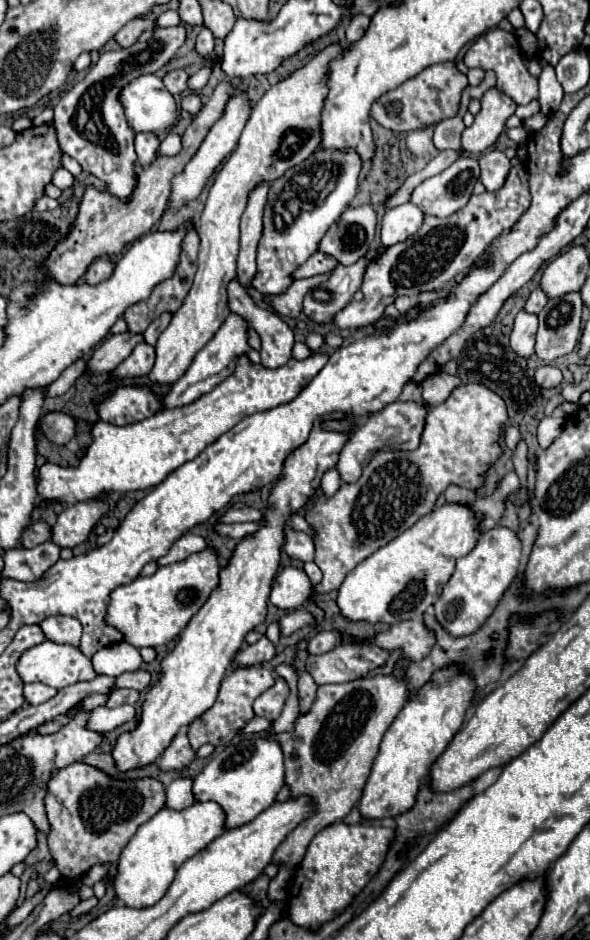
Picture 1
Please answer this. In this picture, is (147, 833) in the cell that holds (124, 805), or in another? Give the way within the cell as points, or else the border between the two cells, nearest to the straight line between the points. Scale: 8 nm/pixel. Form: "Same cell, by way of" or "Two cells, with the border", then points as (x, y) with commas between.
Two cells, with the border (112, 878), (116, 875), (120, 854), (130, 841), (130, 838), (136, 834), (142, 824), (148, 822), (154, 814), (157, 814), (165, 807)

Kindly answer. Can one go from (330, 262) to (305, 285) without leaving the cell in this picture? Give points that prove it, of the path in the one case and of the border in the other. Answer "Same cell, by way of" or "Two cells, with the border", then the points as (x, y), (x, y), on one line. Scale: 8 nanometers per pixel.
Two cells, with the border (293, 280), (303, 280), (306, 278), (311, 278), (312, 276), (317, 276), (323, 273), (328, 273), (329, 271), (333, 271)

